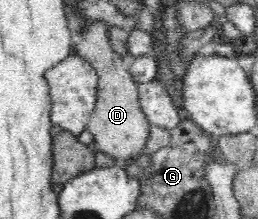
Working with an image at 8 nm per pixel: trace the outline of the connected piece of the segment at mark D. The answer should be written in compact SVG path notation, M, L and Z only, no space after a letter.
M104 21L90 22L75 36L72 52L87 60L98 75L97 101L87 124L88 130L94 135L92 148L125 166L132 162L132 158L145 153L152 126L139 105L139 88L129 71L129 62L110 43L109 27Z

